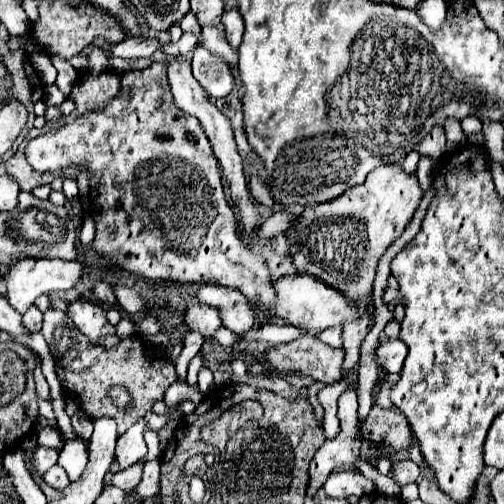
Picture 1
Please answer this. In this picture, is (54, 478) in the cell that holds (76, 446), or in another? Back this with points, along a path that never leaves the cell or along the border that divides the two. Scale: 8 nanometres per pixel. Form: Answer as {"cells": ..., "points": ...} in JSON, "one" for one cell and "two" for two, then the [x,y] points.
{"cells":"two","points":[[57,464],[66,470],[68,477],[71,479],[71,482]]}

